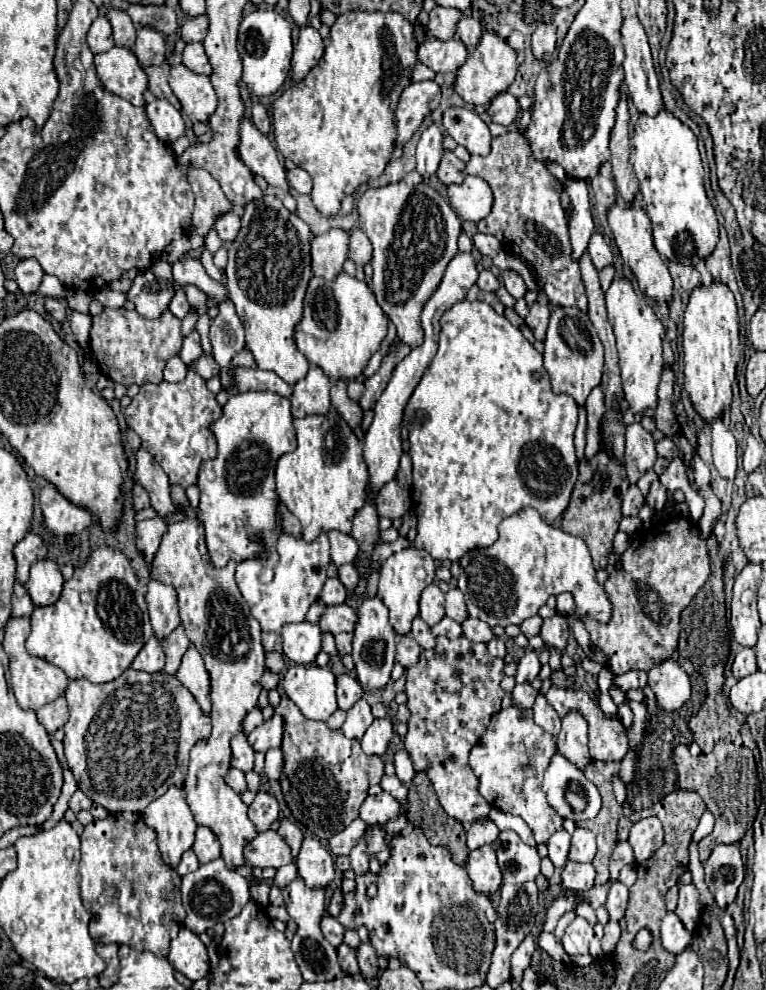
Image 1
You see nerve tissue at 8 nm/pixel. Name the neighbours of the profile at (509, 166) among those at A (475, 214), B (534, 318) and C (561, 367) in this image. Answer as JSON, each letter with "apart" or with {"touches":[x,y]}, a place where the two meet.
{"A":{"touches":[491,191]},"B":{"touches":[546,296]},"C":{"touches":[570,306]}}

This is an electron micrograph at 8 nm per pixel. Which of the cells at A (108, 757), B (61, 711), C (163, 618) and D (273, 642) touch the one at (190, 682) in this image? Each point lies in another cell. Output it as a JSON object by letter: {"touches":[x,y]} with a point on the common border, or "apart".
{"A":{"touches":[191,694]},"B":"apart","C":"apart","D":"apart"}

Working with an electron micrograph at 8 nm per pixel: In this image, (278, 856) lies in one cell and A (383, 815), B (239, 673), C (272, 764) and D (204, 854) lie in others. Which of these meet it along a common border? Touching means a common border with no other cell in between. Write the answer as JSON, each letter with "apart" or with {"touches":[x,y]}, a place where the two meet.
{"A":"apart","B":{"touches":[244,847]},"C":"apart","D":"apart"}

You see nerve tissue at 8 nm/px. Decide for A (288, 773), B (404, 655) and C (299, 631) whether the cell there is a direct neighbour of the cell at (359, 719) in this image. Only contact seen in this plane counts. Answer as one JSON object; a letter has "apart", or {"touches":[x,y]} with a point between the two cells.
{"A":{"touches":[347,736]},"B":"apart","C":"apart"}

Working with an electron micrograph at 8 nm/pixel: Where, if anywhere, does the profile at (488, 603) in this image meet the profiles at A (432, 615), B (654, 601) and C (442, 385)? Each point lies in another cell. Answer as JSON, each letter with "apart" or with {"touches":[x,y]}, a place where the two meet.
{"A":"apart","B":{"touches":[610,611]},"C":{"touches":[500,523]}}

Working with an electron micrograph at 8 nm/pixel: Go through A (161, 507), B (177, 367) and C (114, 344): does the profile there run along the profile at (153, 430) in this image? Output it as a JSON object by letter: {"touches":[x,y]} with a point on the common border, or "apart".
{"A":{"touches":[157,462]},"B":{"touches":[175,382]},"C":{"touches":[151,383]}}

